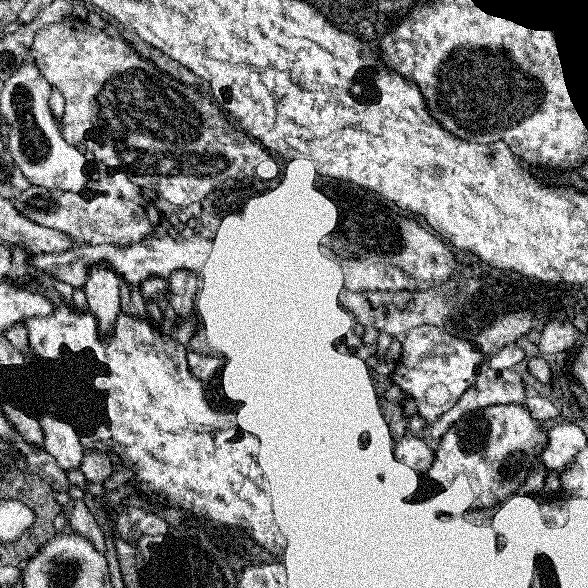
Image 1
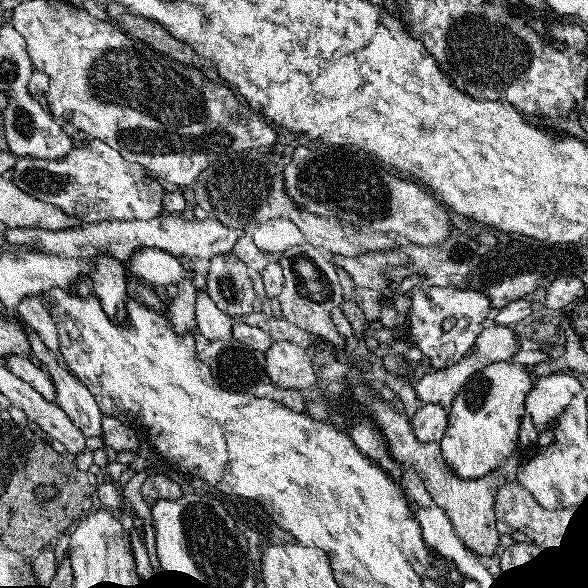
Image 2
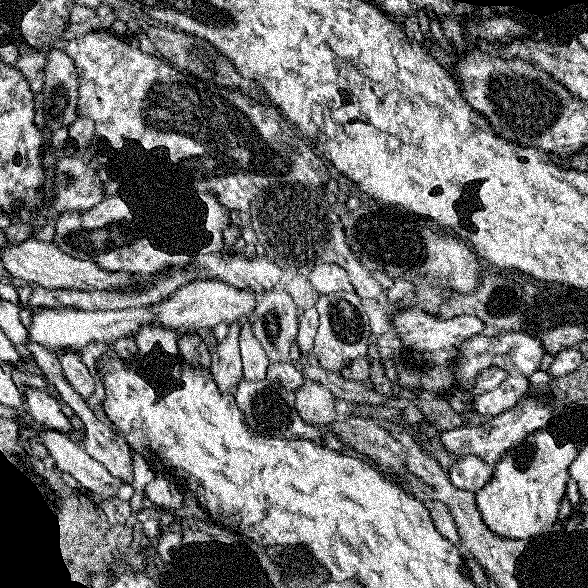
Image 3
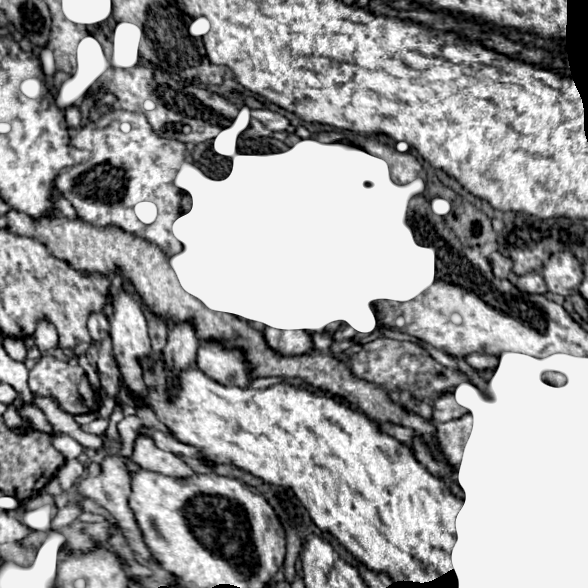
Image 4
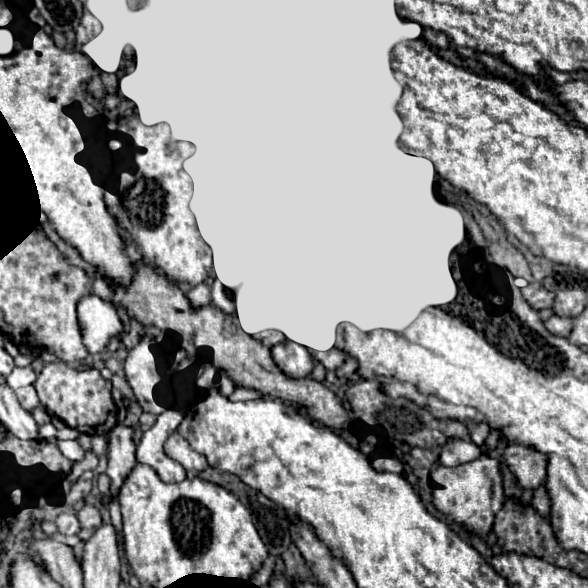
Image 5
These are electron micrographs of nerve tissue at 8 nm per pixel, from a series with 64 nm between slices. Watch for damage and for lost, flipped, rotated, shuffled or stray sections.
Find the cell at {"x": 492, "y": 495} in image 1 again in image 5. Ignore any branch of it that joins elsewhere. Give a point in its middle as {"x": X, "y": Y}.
{"x": 472, "y": 495}

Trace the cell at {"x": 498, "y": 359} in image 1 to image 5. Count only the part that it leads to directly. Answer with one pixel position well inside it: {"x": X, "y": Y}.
{"x": 561, "y": 327}

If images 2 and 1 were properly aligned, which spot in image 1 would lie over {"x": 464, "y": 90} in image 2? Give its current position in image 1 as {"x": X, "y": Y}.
{"x": 463, "y": 130}

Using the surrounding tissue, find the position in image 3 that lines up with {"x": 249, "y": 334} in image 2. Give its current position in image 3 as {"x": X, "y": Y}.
{"x": 284, "y": 375}

